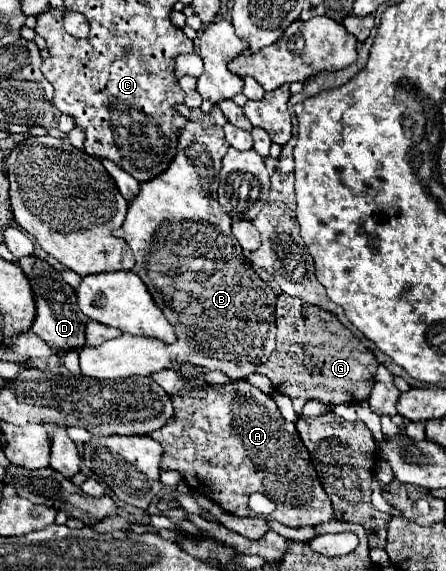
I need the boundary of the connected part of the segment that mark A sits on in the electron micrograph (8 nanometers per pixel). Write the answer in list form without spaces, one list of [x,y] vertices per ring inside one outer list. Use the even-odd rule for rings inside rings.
[[[246,380],[208,386],[204,390],[196,388],[192,390],[192,394],[188,392],[172,396],[172,406],[174,406],[174,418],[166,422],[166,426],[150,434],[164,446],[160,470],[180,472],[190,490],[194,492],[204,490],[206,498],[220,504],[224,512],[234,516],[252,516],[248,496],[252,492],[260,492],[276,504],[276,510],[270,516],[266,516],[266,520],[276,520],[290,528],[300,528],[308,524],[316,526],[334,520],[330,500],[320,486],[320,480],[314,472],[308,450],[298,436],[296,426],[292,422],[284,422],[276,402],[260,388],[252,386]]]

